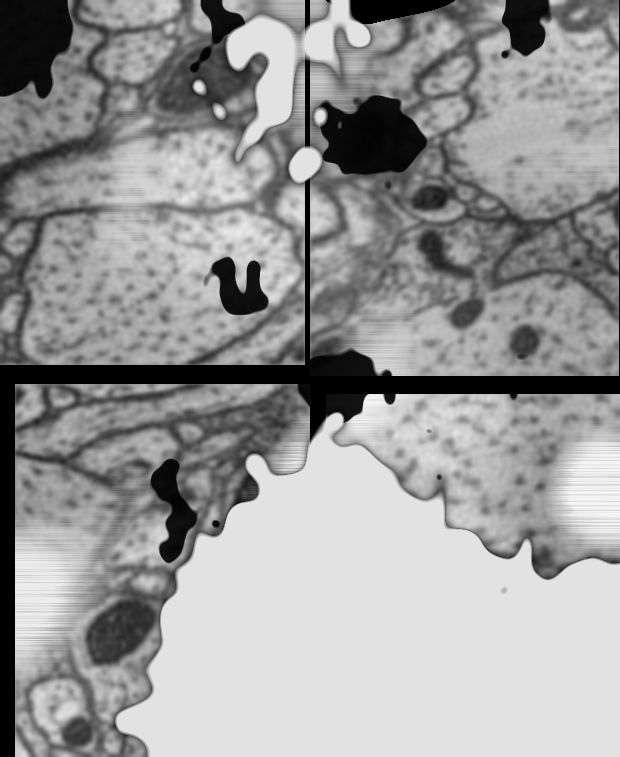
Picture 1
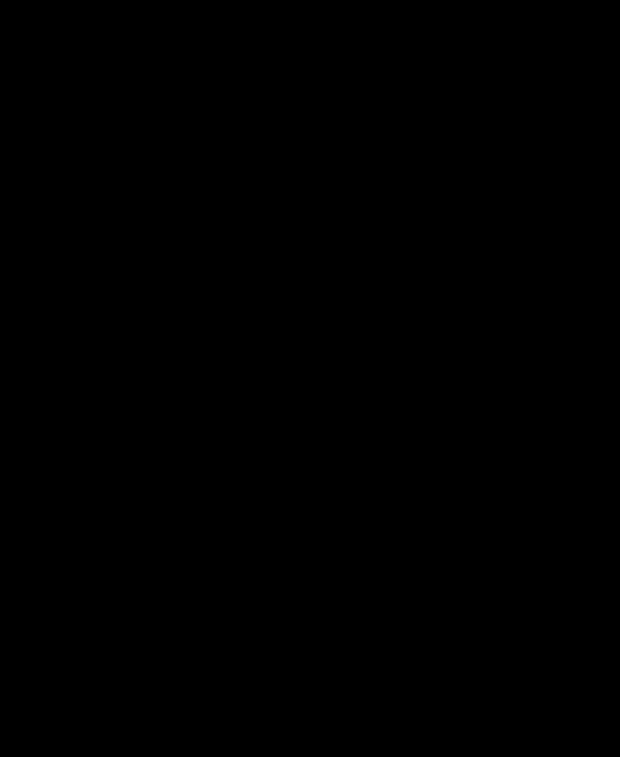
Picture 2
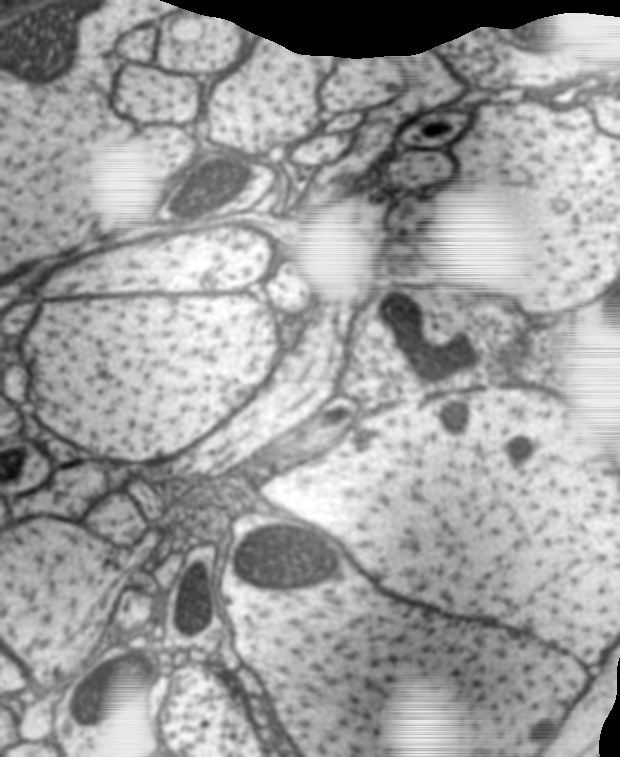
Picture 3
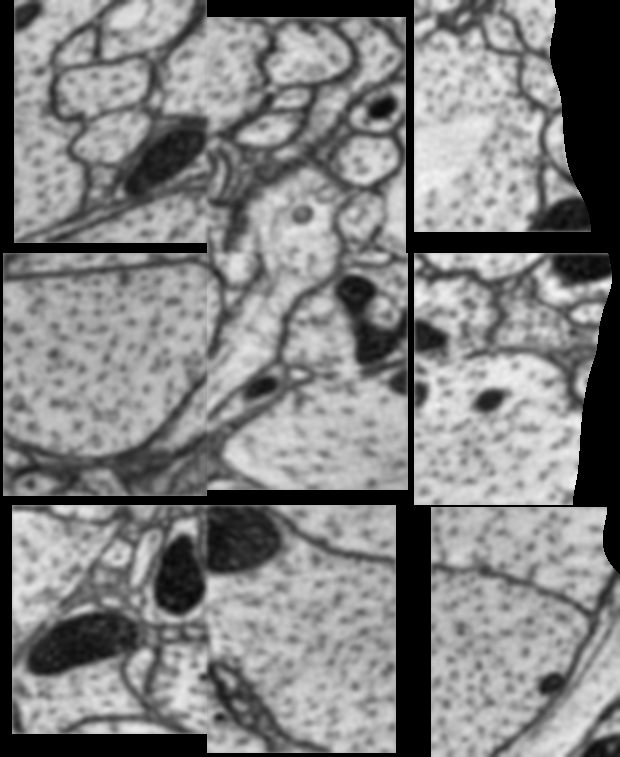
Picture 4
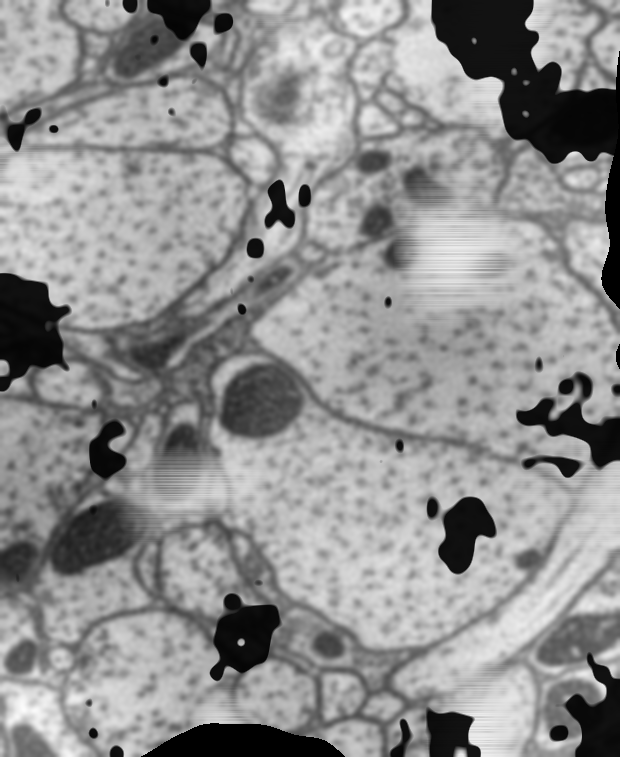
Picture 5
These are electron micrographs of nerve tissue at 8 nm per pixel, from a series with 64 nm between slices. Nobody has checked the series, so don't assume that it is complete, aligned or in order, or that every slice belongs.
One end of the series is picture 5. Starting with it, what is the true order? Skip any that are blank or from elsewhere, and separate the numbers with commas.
5, 4, 3, 1

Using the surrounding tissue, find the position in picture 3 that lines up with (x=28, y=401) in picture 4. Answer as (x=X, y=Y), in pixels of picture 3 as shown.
(x=72, y=405)

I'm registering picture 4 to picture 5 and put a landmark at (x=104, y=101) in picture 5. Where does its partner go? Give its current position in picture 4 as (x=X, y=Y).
(x=111, y=224)

